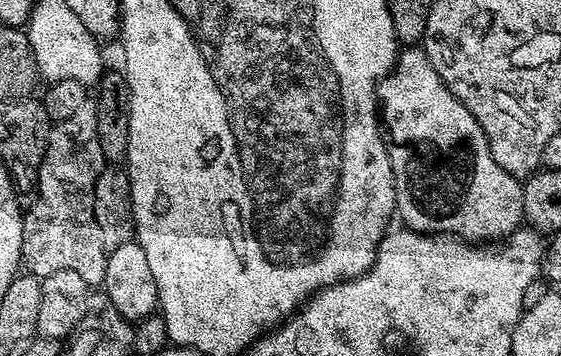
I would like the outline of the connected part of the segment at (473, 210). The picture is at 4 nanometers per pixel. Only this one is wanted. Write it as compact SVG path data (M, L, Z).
M406 47L398 55L393 69L377 85L377 106L395 182L395 212L408 231L452 234L466 242L501 242L522 227L522 181L495 162L479 122L475 122L471 110L447 90L443 78L439 78L435 66L431 66L420 47Z

